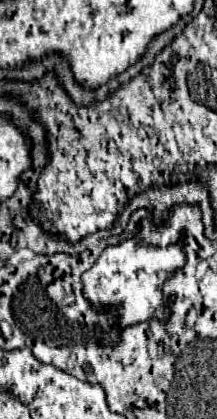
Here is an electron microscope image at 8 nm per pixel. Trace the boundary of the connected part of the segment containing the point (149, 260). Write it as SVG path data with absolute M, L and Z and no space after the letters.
M135 238L133 240L125 240L119 246L109 246L99 256L95 266L83 274L85 296L93 304L117 304L119 310L115 314L117 316L121 314L121 320L119 320L121 326L147 322L151 316L167 316L167 304L163 302L163 292L159 292L159 284L163 284L163 280L167 280L167 276L171 276L171 272L175 272L175 268L181 268L183 264L185 264L185 256L183 256L181 242L171 244L169 248L153 248L153 246L143 248L143 246L137 244Z

